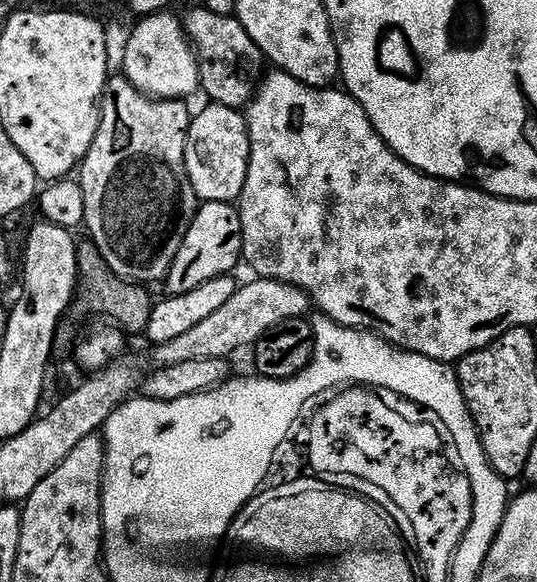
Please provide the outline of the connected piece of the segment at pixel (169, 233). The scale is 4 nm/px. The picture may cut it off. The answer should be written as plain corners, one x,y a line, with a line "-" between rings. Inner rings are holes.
119,74
112,75
107,81
107,90
103,93
103,101
100,104
97,138
93,138
93,146
89,146
89,154
78,169
77,179
83,185
83,193
85,194
85,210
87,211
85,228
91,231
90,239
99,248
100,254
103,255
103,261
107,263
112,274
120,276
123,280
144,286
150,285
150,280
162,281
168,270
171,269
171,264
175,260
175,252
183,240
183,233
186,232
188,224
197,211
197,199
187,174
185,162
186,134
193,117
192,110
187,109
187,106
189,106
187,100
157,100
153,96
146,96
145,93
138,92
127,79

